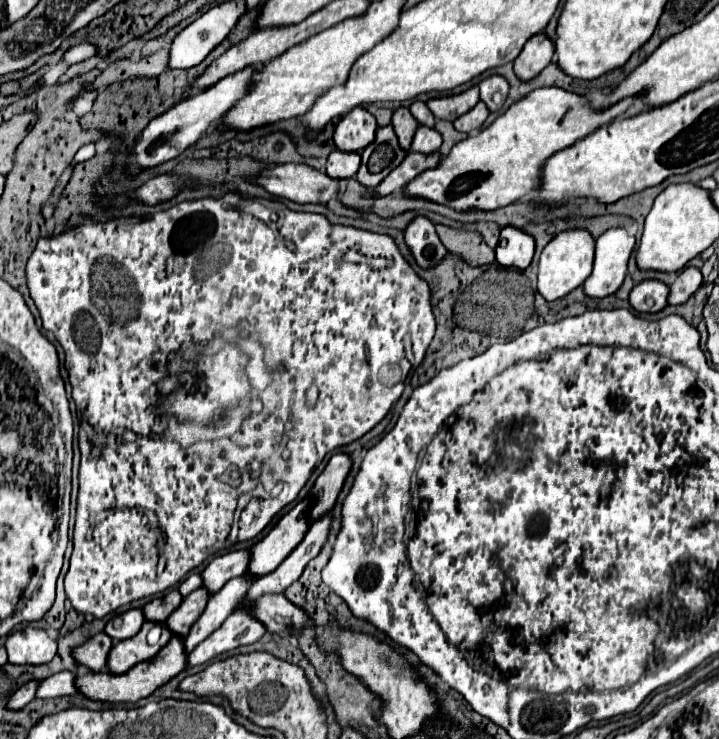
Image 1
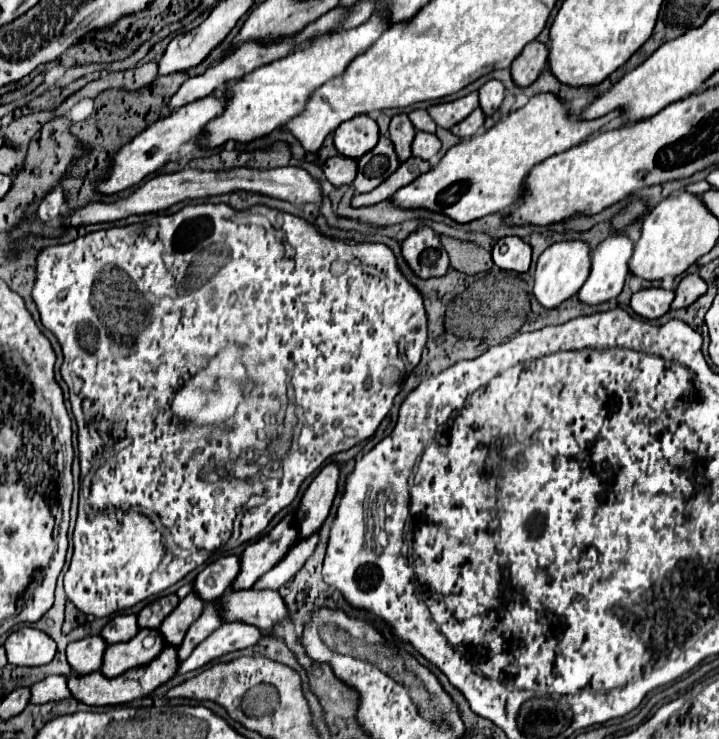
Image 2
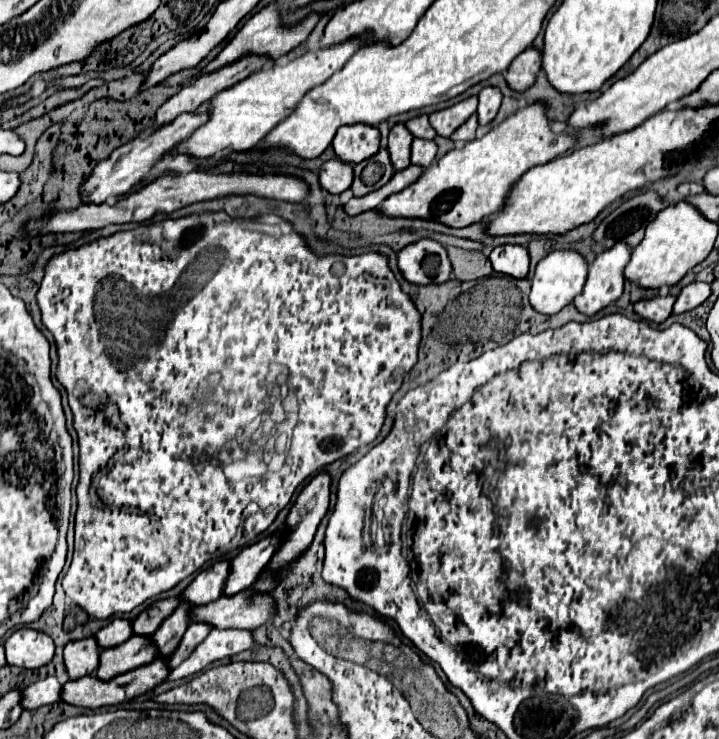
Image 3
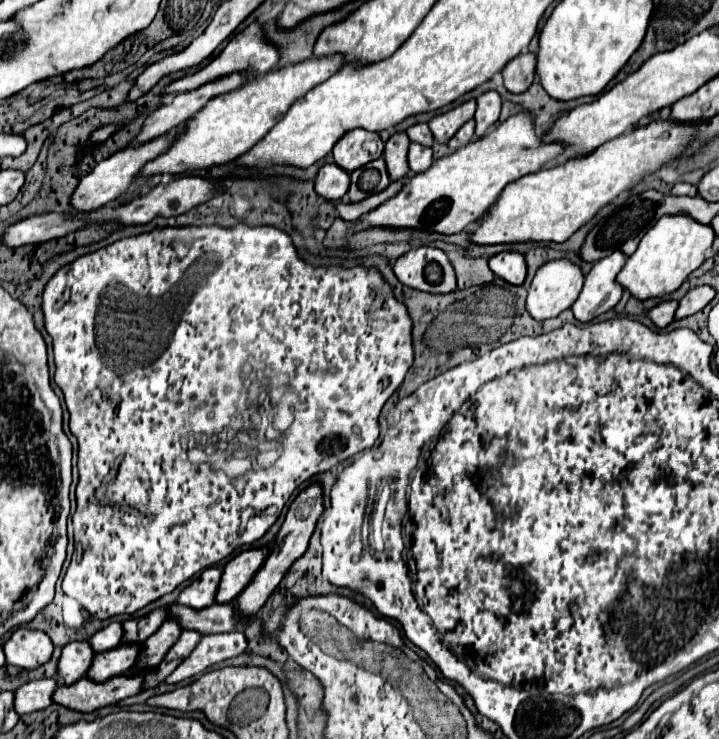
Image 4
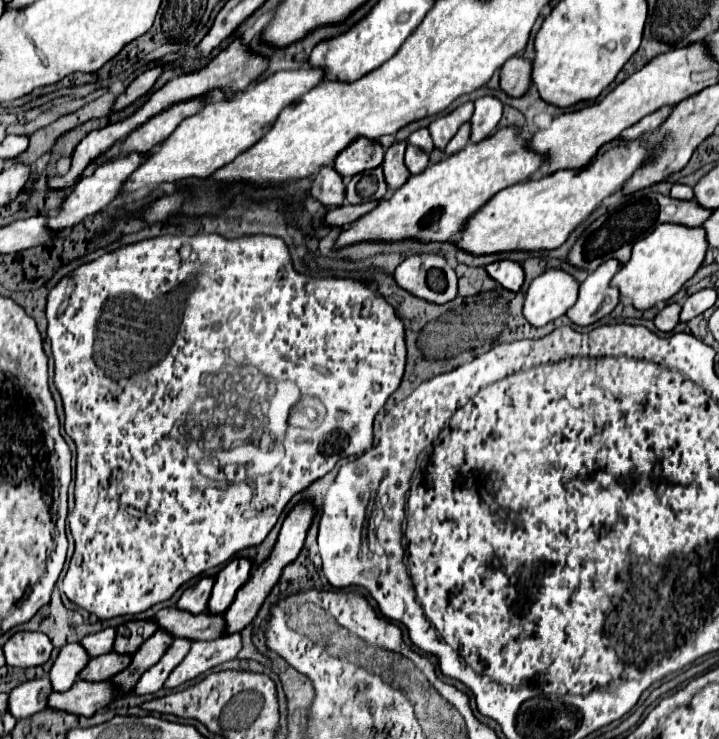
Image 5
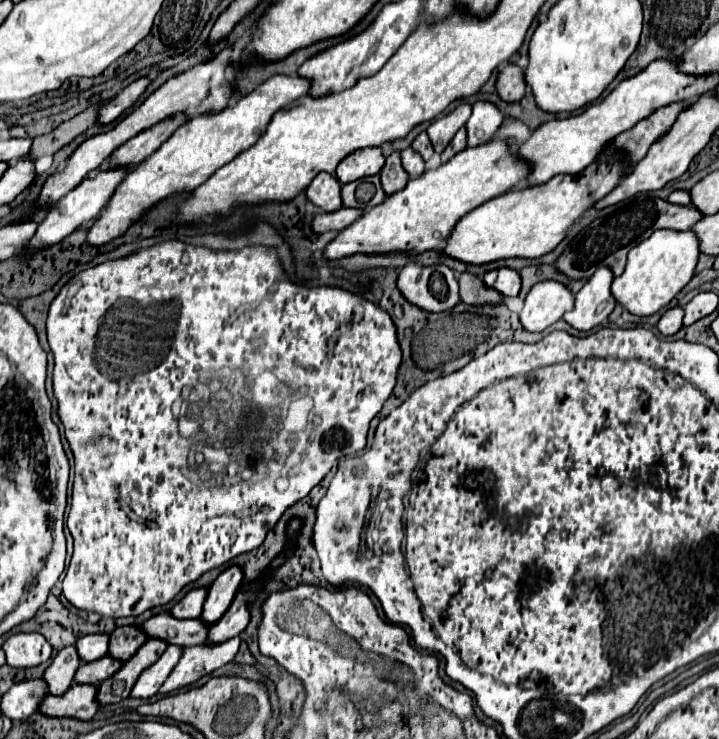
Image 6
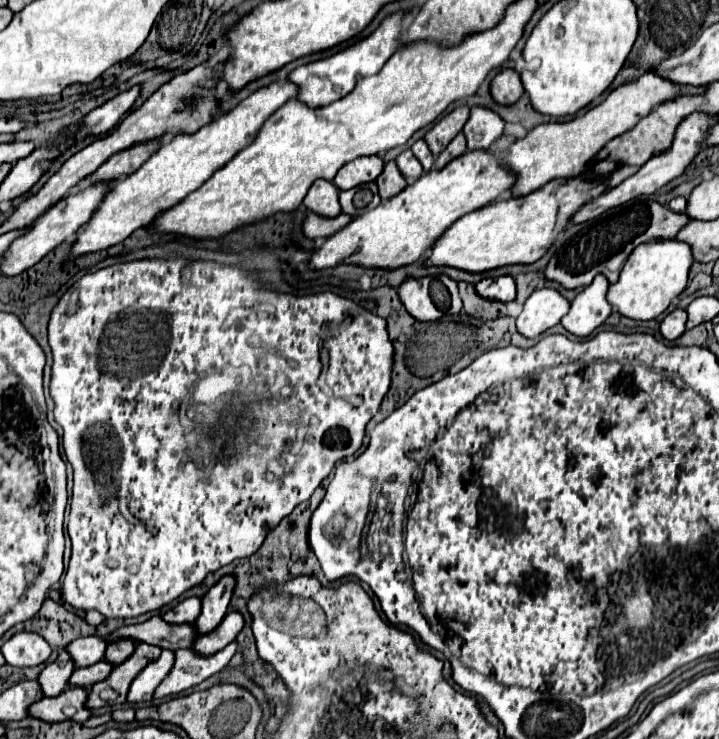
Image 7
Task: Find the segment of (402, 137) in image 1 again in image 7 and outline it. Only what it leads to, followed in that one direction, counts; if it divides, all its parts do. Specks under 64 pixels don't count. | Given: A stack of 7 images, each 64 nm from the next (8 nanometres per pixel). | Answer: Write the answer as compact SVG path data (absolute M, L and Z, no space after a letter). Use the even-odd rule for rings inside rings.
M396 160L386 162L384 172L378 176L376 182L378 182L378 190L380 190L382 200L392 198L392 196L396 196L398 192L402 192L406 188L406 178L396 168Z

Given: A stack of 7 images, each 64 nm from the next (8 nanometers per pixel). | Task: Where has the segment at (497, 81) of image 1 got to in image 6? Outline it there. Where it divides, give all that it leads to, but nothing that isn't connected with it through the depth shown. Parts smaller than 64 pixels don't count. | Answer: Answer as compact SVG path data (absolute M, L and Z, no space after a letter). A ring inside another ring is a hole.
M478 100L472 106L472 116L466 122L468 128L468 146L478 146L484 144L488 140L492 140L492 136L496 134L496 130L502 124L504 114L498 110L496 104L486 102L486 100Z

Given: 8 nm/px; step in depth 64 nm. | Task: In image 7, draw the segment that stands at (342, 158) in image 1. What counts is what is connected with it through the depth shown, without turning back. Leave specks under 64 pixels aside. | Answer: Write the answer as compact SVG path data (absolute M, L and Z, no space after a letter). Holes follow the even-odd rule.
M318 178L304 196L304 206L320 216L338 216L342 210L338 202L338 188L334 182Z

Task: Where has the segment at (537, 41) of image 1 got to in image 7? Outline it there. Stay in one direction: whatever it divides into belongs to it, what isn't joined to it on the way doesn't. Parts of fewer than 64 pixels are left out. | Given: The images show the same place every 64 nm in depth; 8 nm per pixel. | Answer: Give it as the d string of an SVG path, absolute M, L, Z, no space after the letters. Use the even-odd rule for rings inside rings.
M512 68L500 70L500 74L492 80L490 92L492 92L492 96L494 96L494 100L498 104L506 104L506 106L514 104L524 94L520 74L516 70L512 70Z

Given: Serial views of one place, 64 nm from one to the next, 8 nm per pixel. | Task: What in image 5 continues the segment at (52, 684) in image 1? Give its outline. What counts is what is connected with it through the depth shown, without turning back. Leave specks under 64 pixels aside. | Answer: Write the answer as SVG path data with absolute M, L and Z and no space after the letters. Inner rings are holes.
M28 680L10 692L8 710L14 718L28 718L48 706L48 696L52 694L50 680Z

